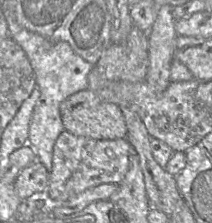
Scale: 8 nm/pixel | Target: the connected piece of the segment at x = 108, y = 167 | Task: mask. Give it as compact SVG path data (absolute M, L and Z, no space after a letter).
M63 131L53 148L46 196L51 204L64 203L83 191L102 184L119 184L130 163L130 144L125 138L97 140Z

